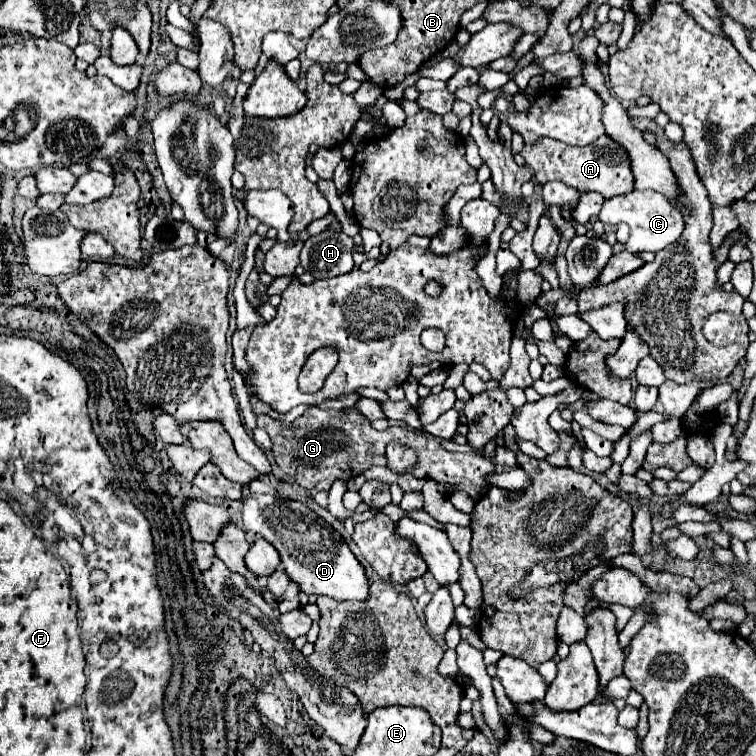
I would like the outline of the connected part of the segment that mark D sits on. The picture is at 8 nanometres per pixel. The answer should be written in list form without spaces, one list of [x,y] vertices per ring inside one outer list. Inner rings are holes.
[[[255,479],[245,491],[243,523],[247,531],[263,535],[279,551],[289,579],[295,581],[303,593],[327,595],[337,601],[367,599],[369,581],[365,567],[357,561],[343,537],[327,521],[323,527],[323,519],[317,517],[317,513],[313,513],[307,505],[299,501],[281,505],[281,497],[271,485]]]

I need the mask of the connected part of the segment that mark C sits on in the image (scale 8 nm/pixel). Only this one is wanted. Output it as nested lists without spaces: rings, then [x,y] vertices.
[[[631,191],[627,195],[615,195],[603,203],[603,209],[599,213],[599,219],[603,223],[615,225],[619,221],[625,221],[631,227],[631,237],[627,241],[627,251],[661,251],[667,245],[675,243],[683,229],[685,221],[683,215],[677,213],[659,193],[655,191]]]

